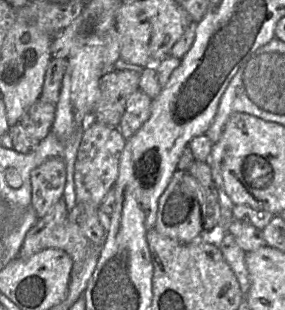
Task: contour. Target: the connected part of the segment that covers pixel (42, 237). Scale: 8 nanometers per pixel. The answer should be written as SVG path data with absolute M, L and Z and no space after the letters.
M62 198L27 232L17 258L28 258L48 248L62 249L73 260L72 276L80 271L92 245L78 222L71 219Z

